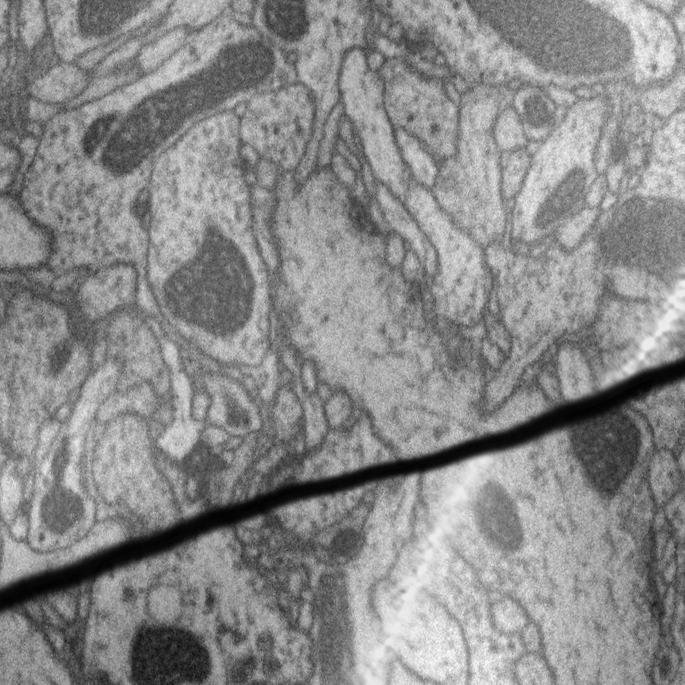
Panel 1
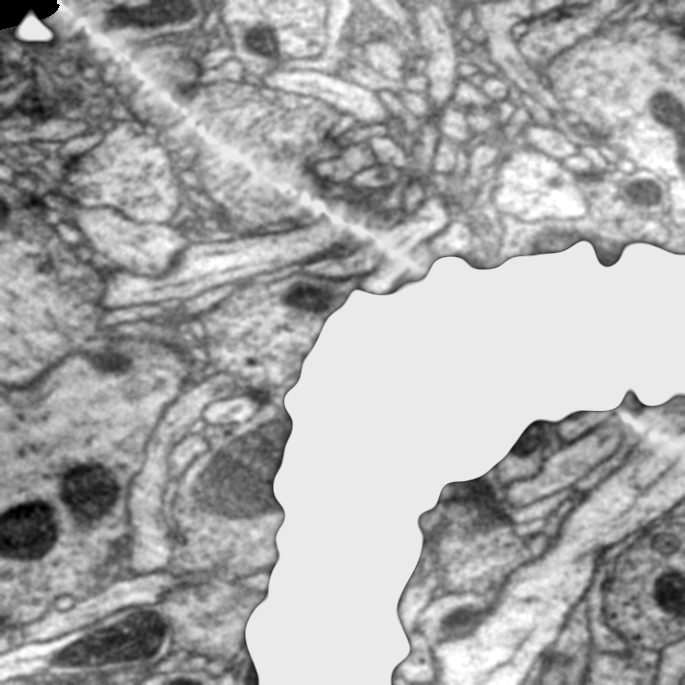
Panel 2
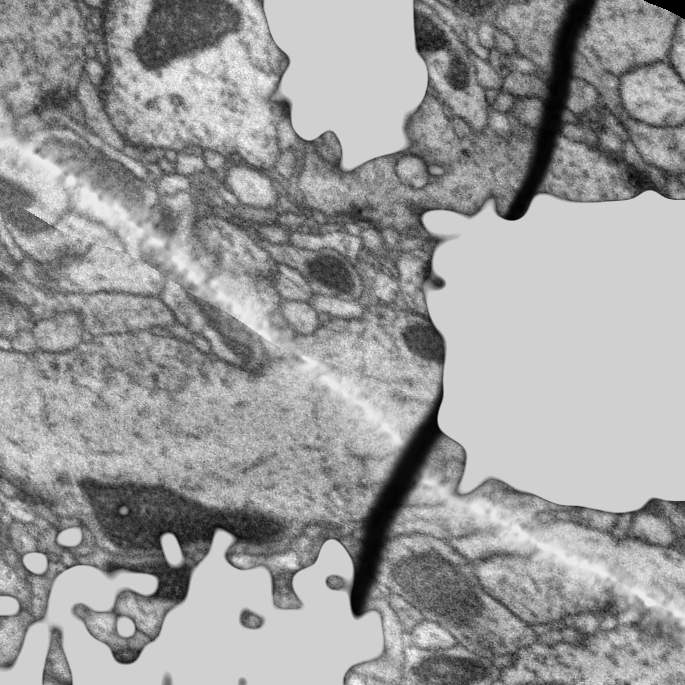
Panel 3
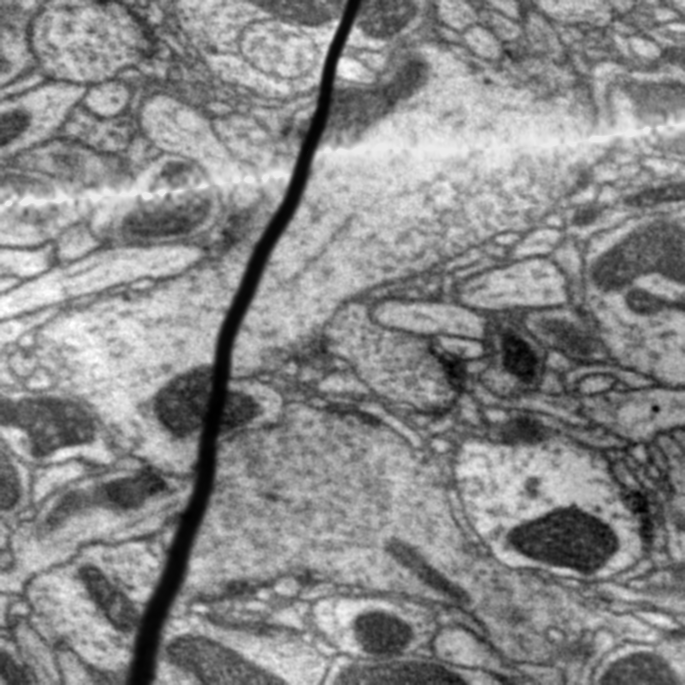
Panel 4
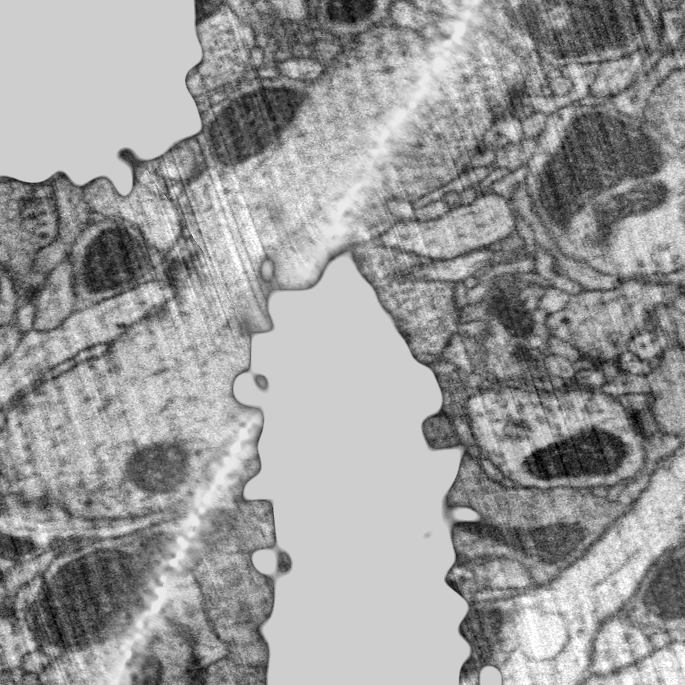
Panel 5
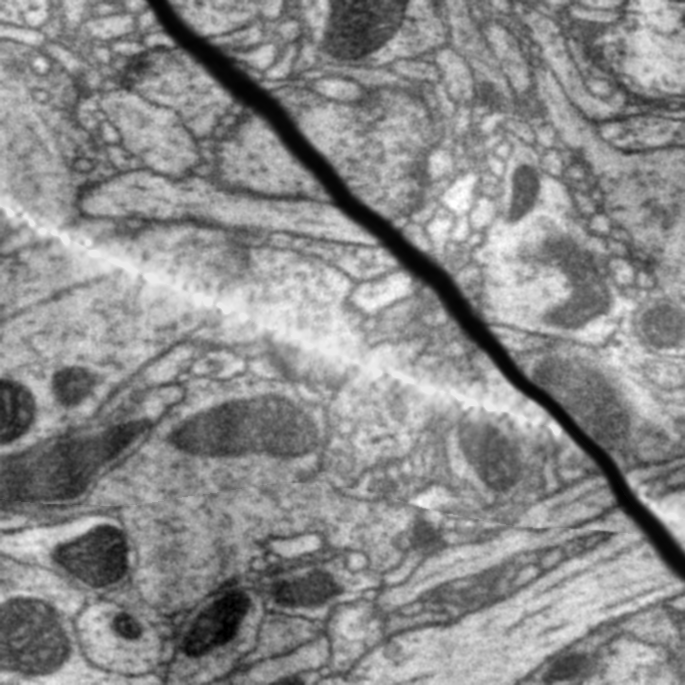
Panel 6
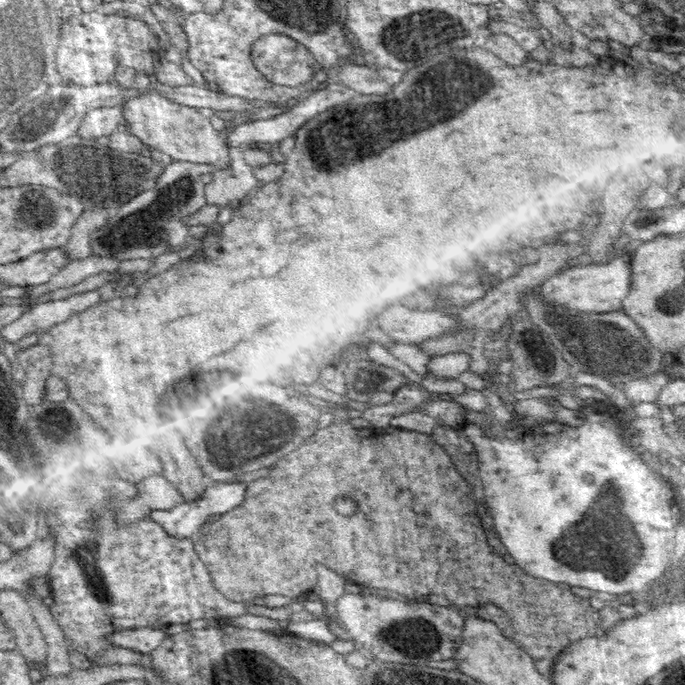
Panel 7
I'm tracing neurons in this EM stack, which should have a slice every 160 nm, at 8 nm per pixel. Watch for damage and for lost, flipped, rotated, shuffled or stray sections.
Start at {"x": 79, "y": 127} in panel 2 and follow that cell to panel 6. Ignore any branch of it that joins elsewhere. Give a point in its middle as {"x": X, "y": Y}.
{"x": 116, "y": 26}

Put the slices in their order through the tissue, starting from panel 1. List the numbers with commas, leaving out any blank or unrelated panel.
1, 3, 7, 4, 5, 6, 2

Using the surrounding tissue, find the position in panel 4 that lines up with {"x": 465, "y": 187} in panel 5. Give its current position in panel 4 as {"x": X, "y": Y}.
{"x": 491, "y": 237}

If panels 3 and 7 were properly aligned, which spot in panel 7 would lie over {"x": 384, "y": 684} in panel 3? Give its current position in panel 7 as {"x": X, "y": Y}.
{"x": 129, "y": 74}

